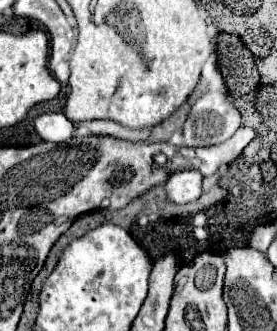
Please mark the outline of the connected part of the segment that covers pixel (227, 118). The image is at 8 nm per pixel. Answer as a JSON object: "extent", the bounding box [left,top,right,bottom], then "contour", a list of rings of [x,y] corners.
{"extent":[184,91,240,147],"contour":[[[208,91],[190,109],[184,123],[184,147],[212,147],[224,143],[238,131],[240,125],[240,113],[230,103],[226,91]]]}

